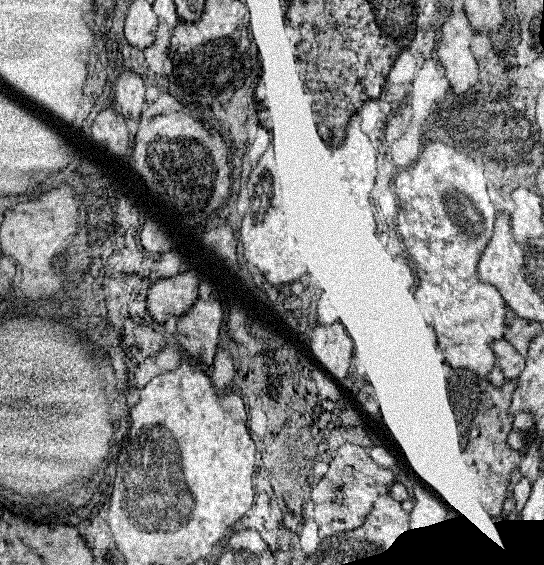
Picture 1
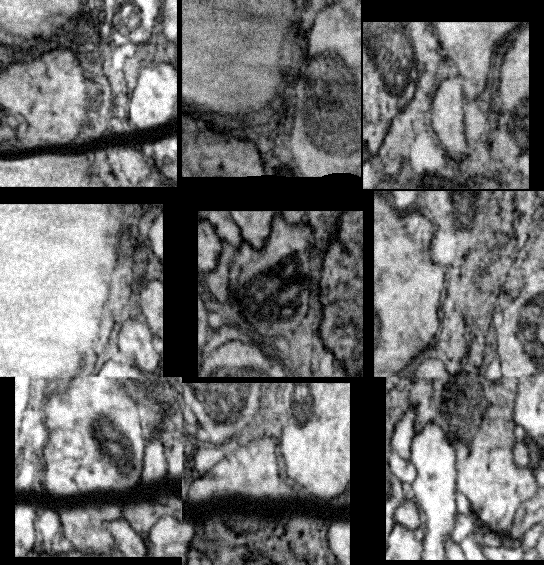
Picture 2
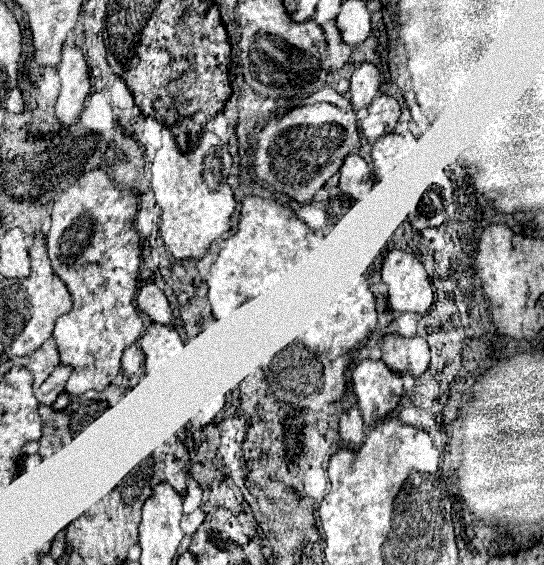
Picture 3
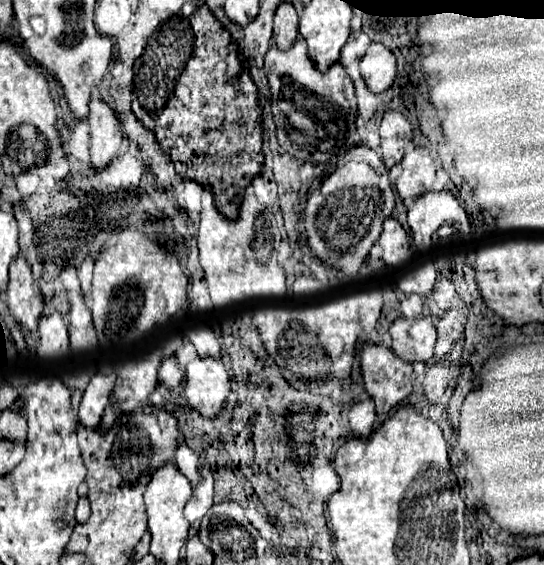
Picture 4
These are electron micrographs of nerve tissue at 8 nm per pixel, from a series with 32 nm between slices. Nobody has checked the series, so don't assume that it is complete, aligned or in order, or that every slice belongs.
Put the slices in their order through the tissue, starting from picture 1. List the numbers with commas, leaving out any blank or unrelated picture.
1, 3, 2, 4

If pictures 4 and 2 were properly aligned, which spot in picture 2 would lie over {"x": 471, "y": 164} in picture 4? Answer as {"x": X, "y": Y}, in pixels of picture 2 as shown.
{"x": 80, "y": 331}

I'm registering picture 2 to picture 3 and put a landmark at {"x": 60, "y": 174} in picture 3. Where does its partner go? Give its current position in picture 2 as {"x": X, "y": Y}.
{"x": 131, "y": 379}

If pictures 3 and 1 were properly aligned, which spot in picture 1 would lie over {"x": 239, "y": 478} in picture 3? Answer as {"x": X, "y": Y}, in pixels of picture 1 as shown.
{"x": 324, "y": 419}

